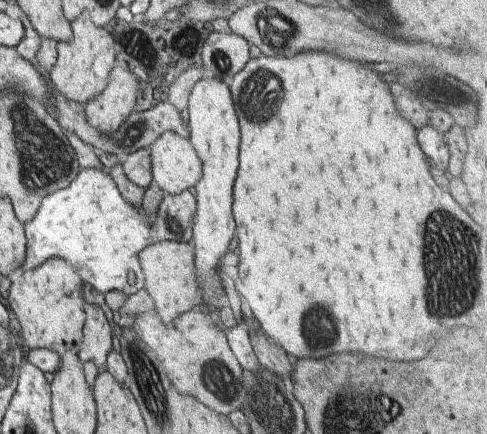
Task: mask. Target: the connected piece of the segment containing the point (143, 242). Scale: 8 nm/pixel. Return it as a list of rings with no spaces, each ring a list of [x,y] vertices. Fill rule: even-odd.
[[[101,168],[81,169],[79,176],[65,190],[55,190],[43,198],[37,214],[33,216],[33,220],[24,224],[24,228],[27,250],[20,272],[33,270],[49,258],[57,257],[71,263],[77,274],[83,278],[83,282],[91,284],[94,293],[107,294],[119,290],[123,294],[135,294],[145,288],[145,274],[141,270],[139,252],[154,243],[151,236],[153,224],[143,209],[131,206],[121,196],[109,170],[106,172]]]

